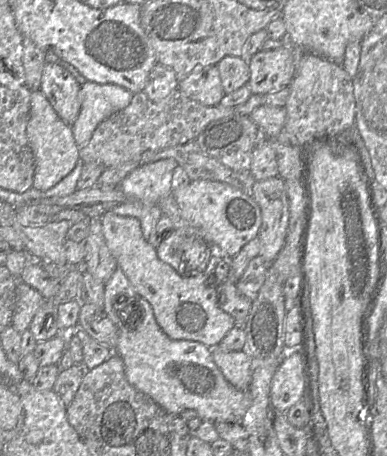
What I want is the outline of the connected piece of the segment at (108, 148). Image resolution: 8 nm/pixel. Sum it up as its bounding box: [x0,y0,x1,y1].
[79,87,264,168]

